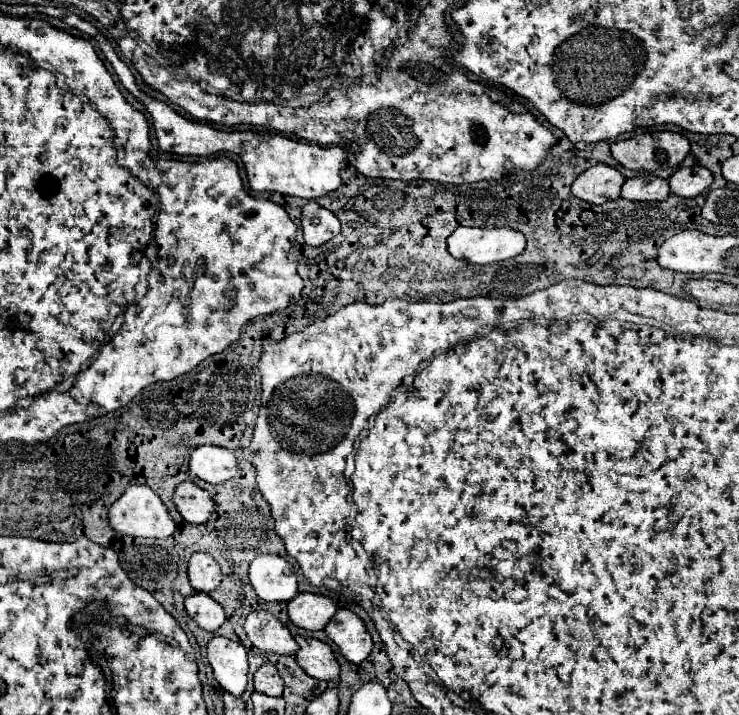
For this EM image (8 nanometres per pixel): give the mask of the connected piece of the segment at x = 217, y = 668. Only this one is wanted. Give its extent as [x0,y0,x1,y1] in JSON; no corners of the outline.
[208,636,248,696]

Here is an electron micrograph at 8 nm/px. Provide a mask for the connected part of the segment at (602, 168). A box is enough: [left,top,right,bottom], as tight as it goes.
[572,164,624,204]

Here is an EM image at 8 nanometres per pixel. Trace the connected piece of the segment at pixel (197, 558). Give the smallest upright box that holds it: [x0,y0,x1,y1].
[188,552,222,592]

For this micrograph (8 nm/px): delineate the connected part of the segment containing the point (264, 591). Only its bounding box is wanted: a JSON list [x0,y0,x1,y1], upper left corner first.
[250,554,298,602]

